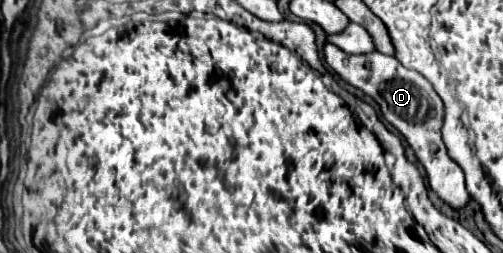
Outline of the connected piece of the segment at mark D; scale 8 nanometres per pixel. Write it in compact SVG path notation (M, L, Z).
M326 44L324 56L326 56L328 66L342 80L366 92L368 96L372 96L382 108L384 118L406 136L408 144L414 148L418 160L426 168L430 188L454 210L466 208L472 196L466 188L462 168L456 162L452 162L452 158L448 156L444 148L444 140L440 134L440 126L444 124L444 102L440 100L432 84L428 84L428 80L424 80L424 76L420 76L416 70L404 68L394 56L384 56L380 52L354 56L354 54L340 52L340 48L336 48L334 44Z

